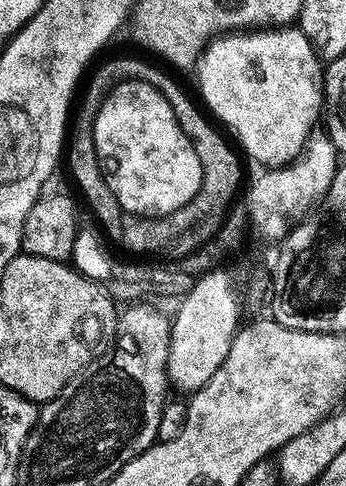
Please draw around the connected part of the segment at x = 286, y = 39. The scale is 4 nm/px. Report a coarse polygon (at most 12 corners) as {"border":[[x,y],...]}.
{"border":[[301,28],[219,35],[201,103],[267,169],[301,157],[324,64]]}

